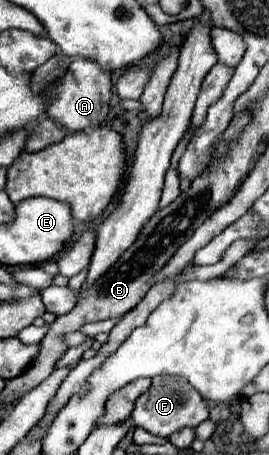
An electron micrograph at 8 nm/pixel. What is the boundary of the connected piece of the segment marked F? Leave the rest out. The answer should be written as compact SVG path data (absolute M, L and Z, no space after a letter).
M167 375L153 379L151 389L135 401L135 409L131 413L131 421L137 427L143 427L145 431L159 437L169 437L171 433L183 427L197 427L207 417L209 417L209 409L205 399L199 395L199 391L195 391L185 379L167 377Z

